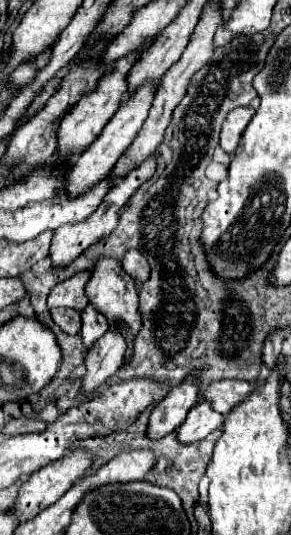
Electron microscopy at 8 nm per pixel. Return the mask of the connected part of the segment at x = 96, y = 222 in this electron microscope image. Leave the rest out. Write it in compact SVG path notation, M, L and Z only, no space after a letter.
M148 157L148 161L144 161L144 165L138 165L132 173L128 173L128 177L124 177L124 181L118 181L104 197L104 201L98 205L98 209L92 213L92 217L88 217L88 221L82 221L80 225L64 225L64 229L56 229L54 237L52 237L52 247L50 247L50 259L52 259L52 269L64 269L68 267L72 261L76 261L90 245L94 245L96 241L108 237L108 233L112 233L118 225L120 219L120 209L128 203L128 199L134 195L134 191L146 183L152 173L156 169L156 157Z

